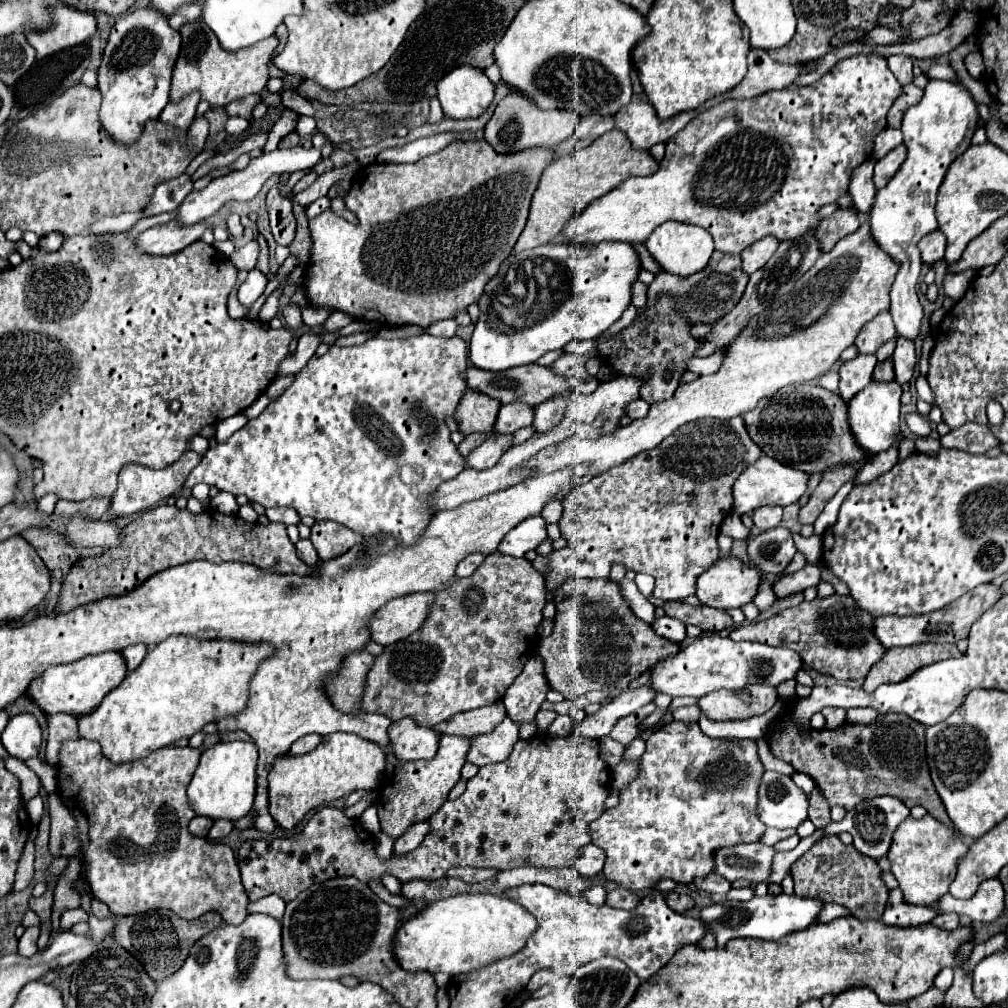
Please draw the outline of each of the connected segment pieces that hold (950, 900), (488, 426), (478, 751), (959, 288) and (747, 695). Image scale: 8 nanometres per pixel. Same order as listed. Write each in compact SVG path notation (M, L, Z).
M997 878L985 880L973 898L957 900L951 894L945 894L937 906L939 912L955 912L971 922L993 922L1003 912L1003 886Z
M467 388L457 406L457 412L455 412L459 430L463 434L493 430L499 408L501 408L501 404L495 398Z
M505 716L505 720L491 734L471 738L471 750L467 754L467 762L475 766L501 762L509 756L517 740L519 740L519 726L513 726L511 718Z
M963 270L963 272L947 272L943 278L943 292L951 300L961 300L969 282L973 280L975 272L973 270Z
M751 686L749 690L715 690L701 698L699 706L713 720L745 720L765 714L775 702L775 688Z

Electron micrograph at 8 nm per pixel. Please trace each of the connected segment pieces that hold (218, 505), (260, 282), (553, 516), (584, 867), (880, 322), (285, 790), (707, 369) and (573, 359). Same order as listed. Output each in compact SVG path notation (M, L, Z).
M223 490L215 498L211 498L211 506L215 510L219 510L221 514L237 514L237 510L239 510L235 496L231 492L223 492Z
M251 270L247 280L239 288L239 302L241 302L241 306L245 306L245 308L253 306L253 302L263 294L265 286L267 286L265 274L261 274L259 270Z
M553 500L553 502L549 502L549 506L545 508L545 512L541 512L541 516L543 516L543 520L545 520L547 524L549 524L549 522L559 522L561 514L563 514L561 500Z
M589 844L579 850L573 866L583 878L595 878L601 874L603 864L605 864L605 852L601 848Z
M883 310L879 316L875 316L871 322L867 322L861 328L861 332L855 340L855 346L863 354L875 354L877 346L881 346L885 340L891 340L895 336L897 336L897 332L895 332L891 314L889 314L889 310Z
M327 734L315 750L303 756L283 754L275 758L271 772L267 776L269 812L281 828L291 830L303 820L303 816L311 808L337 800L355 790L375 790L375 786L381 780L383 768L385 752L375 742L365 740L357 734Z
M717 350L713 356L707 356L707 358L691 358L685 364L685 372L693 372L693 374L699 374L699 376L713 374L713 372L719 370L723 354L725 354L725 350Z
M563 354L555 364L553 364L553 370L557 370L561 376L567 376L567 378L585 378L585 362L593 358L589 354L583 354L583 356L575 356L575 354Z

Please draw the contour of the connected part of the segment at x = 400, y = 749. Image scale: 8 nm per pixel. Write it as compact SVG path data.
M407 716L397 720L389 728L393 736L391 752L401 760L431 760L439 748L439 736L433 728L419 726L415 718Z

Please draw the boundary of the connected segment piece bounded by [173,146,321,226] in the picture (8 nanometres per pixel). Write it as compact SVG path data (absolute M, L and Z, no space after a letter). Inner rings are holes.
M301 146L295 148L277 148L269 154L261 154L259 158L253 158L251 164L245 170L237 170L231 172L223 178L215 178L209 182L209 186L205 186L199 192L191 192L175 210L175 218L173 222L181 224L181 226L193 226L197 222L203 222L207 218L211 218L227 200L251 200L263 186L263 182L271 176L271 174L291 174L291 172L299 172L299 170L309 170L313 168L317 162L321 160L321 150L311 148L305 150Z

